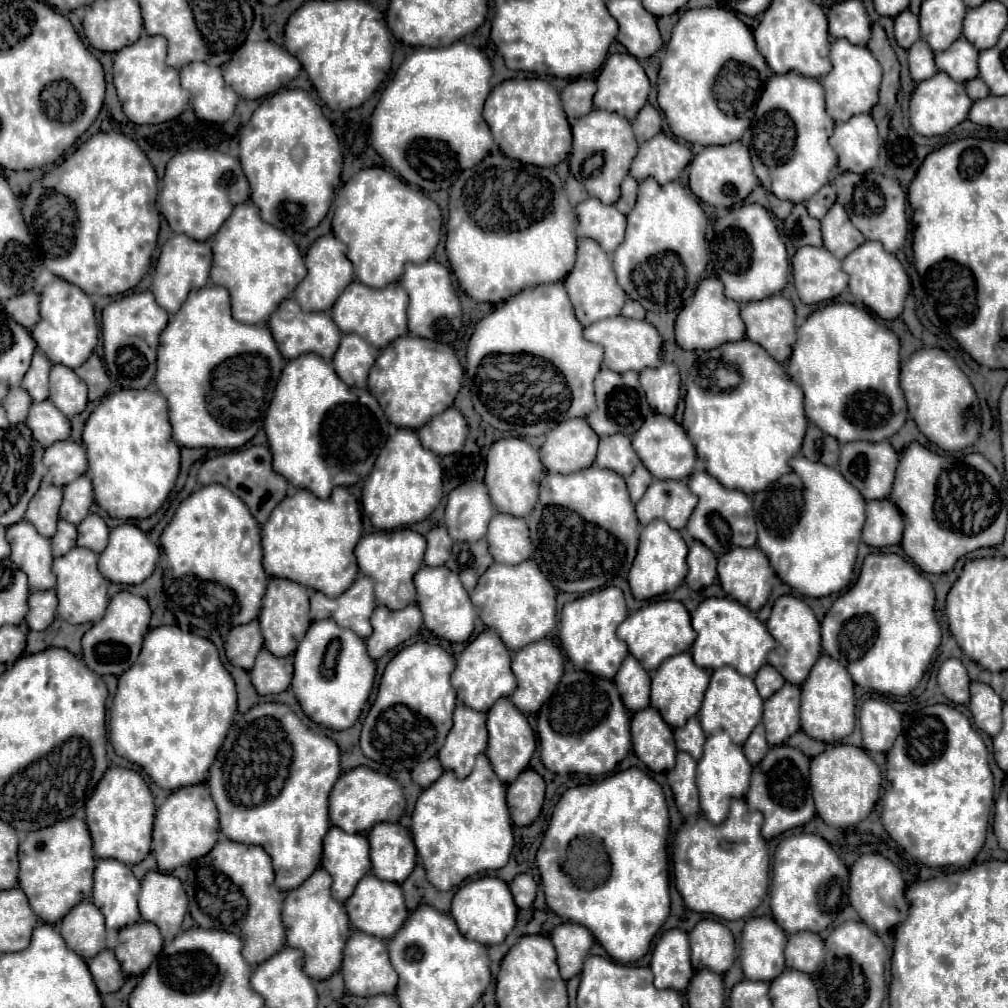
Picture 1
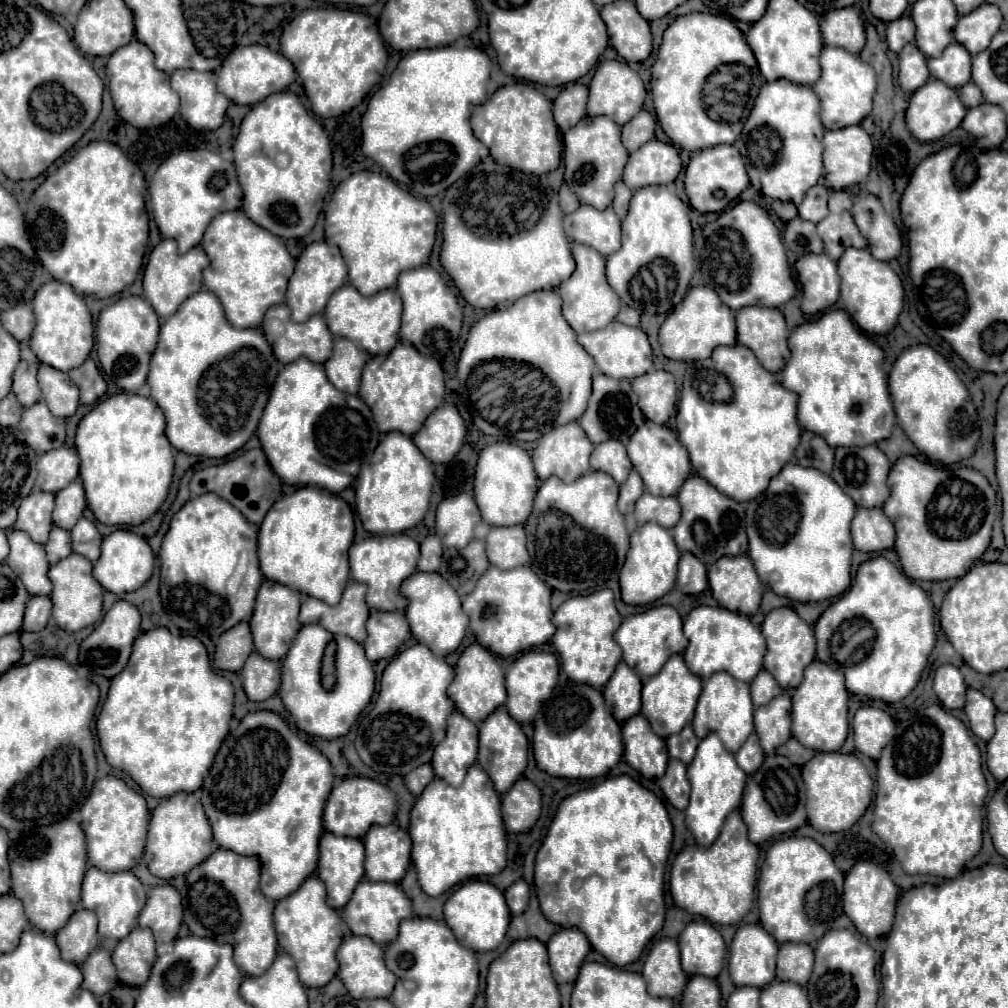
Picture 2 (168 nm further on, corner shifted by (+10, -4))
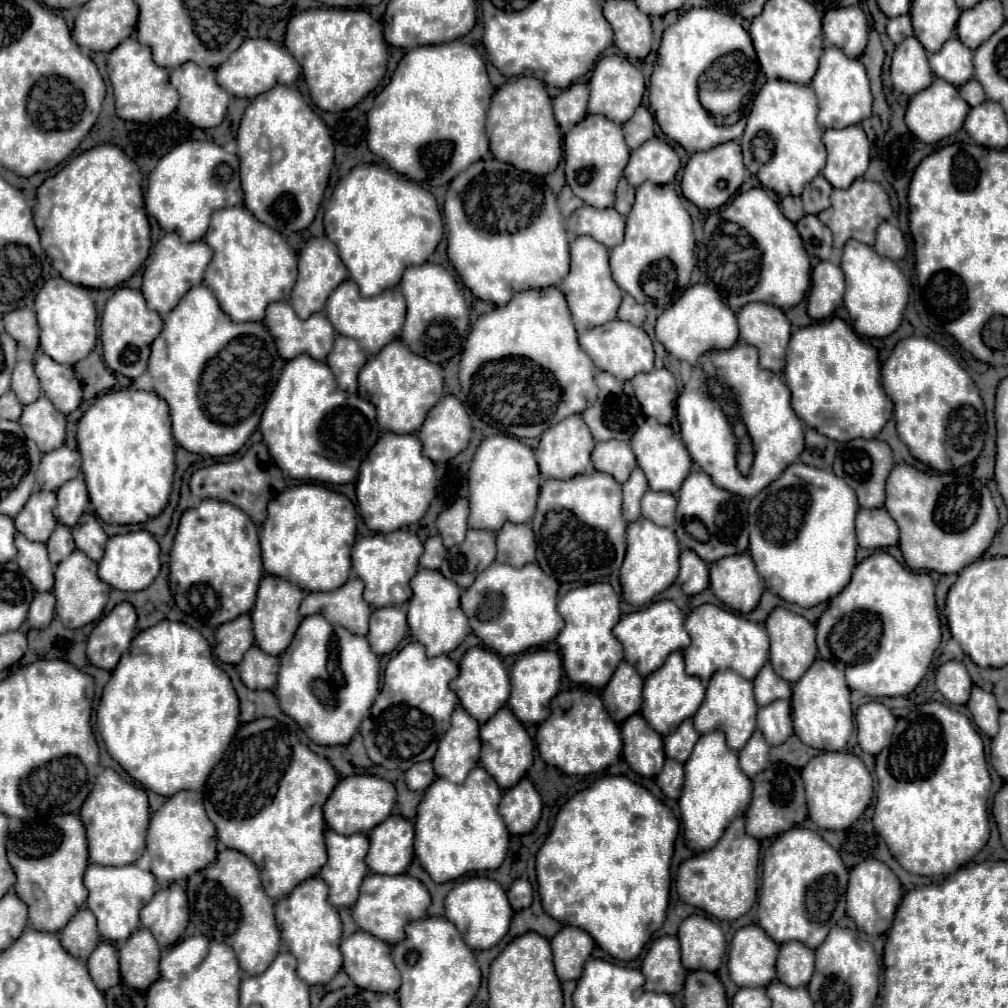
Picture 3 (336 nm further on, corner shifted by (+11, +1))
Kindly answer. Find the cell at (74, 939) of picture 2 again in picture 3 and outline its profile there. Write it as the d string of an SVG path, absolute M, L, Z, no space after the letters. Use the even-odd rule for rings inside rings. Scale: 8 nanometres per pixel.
M83 906L67 924L67 928L63 928L61 944L71 956L79 960L87 960L89 954L95 950L95 946L99 944L97 920L87 906Z

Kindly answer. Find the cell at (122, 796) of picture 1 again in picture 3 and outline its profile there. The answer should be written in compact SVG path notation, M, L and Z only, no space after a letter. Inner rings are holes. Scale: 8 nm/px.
M105 768L97 780L91 796L83 802L81 820L87 828L89 858L101 866L125 866L139 860L145 850L145 836L149 826L149 804L143 788L125 782L113 768Z

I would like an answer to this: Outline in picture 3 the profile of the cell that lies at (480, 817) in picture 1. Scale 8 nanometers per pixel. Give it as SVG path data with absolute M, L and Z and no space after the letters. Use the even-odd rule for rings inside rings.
M475 766L463 784L437 778L427 788L415 818L415 856L433 882L457 880L475 870L497 870L507 854L509 832L499 816L501 788L483 766Z

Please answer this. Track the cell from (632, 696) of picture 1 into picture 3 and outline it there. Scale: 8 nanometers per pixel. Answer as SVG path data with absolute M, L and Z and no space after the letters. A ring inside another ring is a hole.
M623 660L603 690L603 704L615 722L621 724L627 720L627 716L641 710L641 688L643 678L635 672L635 668L631 668L631 664Z

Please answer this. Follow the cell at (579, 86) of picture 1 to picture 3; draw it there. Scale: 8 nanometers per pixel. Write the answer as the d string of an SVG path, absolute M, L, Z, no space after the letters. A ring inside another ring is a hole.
M581 82L569 86L557 98L553 98L555 120L559 122L563 132L569 132L575 124L579 124L587 116L587 100L589 88Z

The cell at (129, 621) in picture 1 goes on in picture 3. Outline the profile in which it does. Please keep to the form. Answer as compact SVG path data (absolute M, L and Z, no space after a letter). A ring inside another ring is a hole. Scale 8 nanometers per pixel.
M129 602L117 604L89 634L87 658L93 666L113 670L137 632L137 614Z

